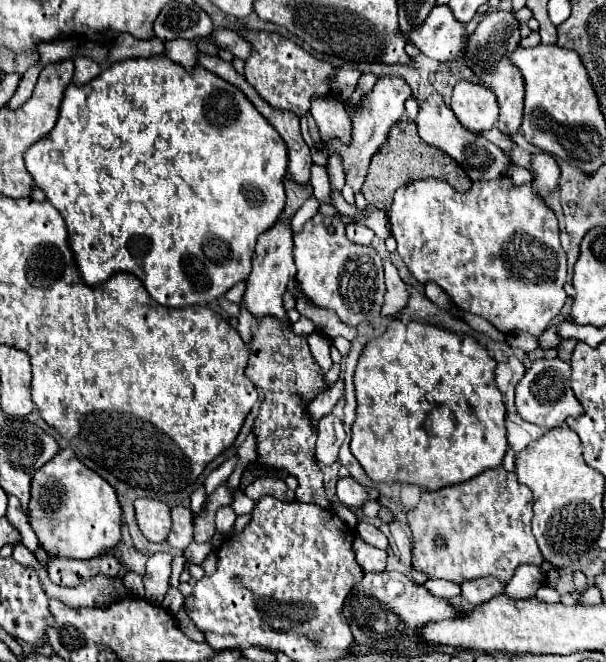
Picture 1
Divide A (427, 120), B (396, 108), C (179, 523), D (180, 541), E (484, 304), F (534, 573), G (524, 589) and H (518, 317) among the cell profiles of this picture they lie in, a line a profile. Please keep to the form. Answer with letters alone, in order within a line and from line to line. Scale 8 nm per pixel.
A
B
C D
E H
F G

